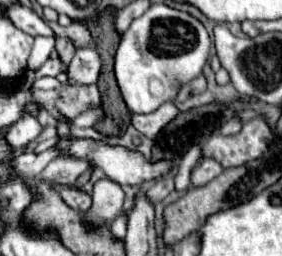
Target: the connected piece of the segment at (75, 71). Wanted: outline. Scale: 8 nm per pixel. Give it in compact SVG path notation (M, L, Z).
M81 47L69 63L69 83L95 83L101 71L101 57L95 47Z

